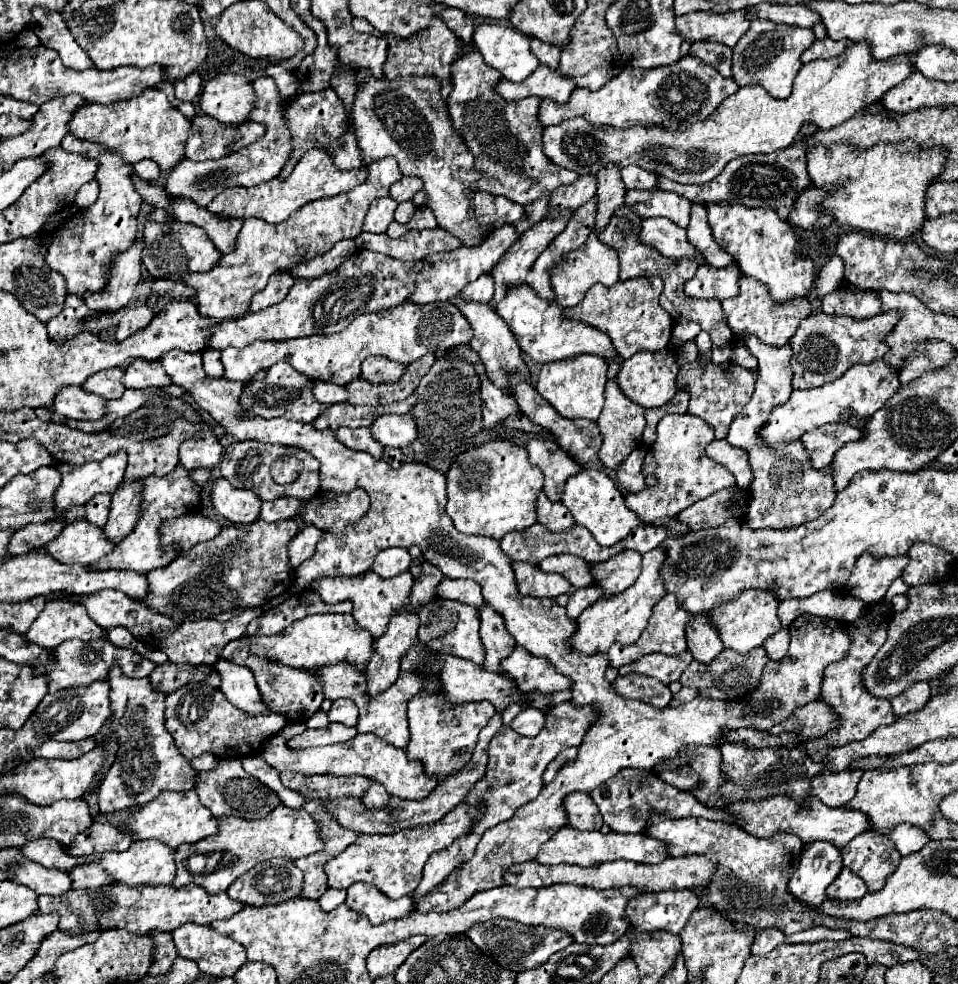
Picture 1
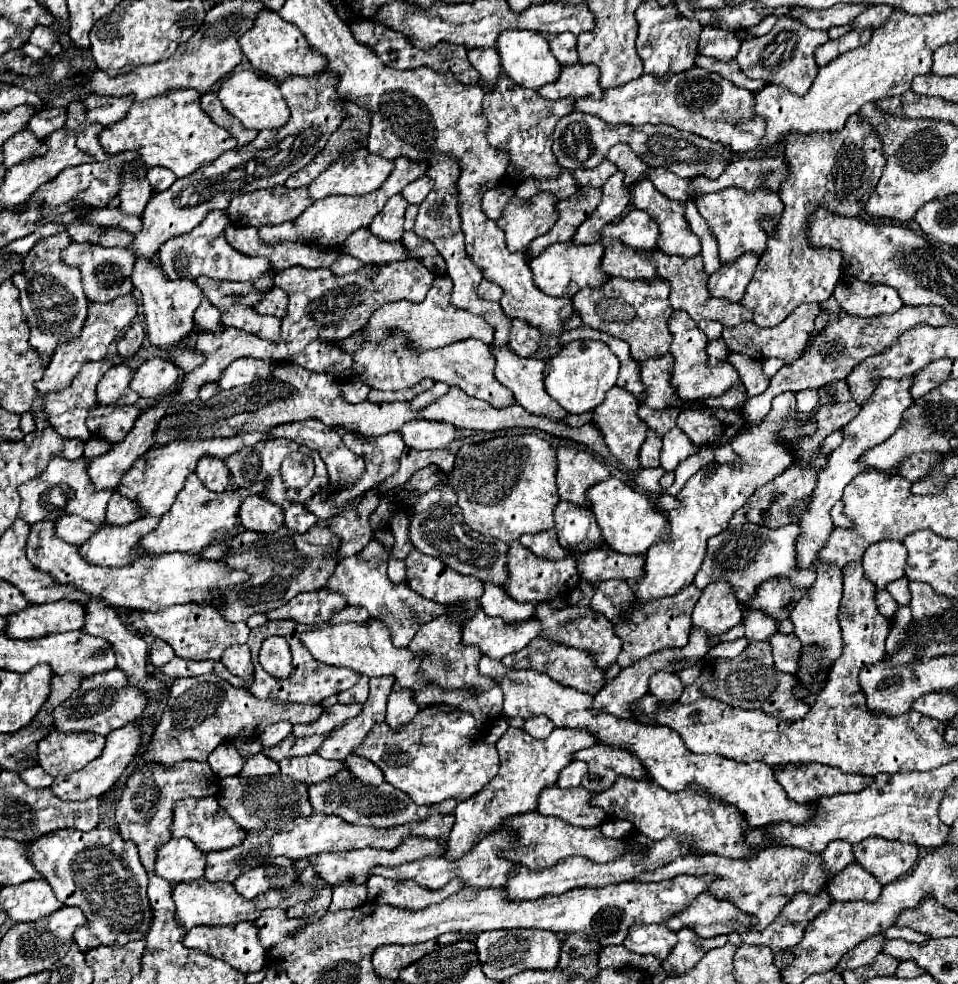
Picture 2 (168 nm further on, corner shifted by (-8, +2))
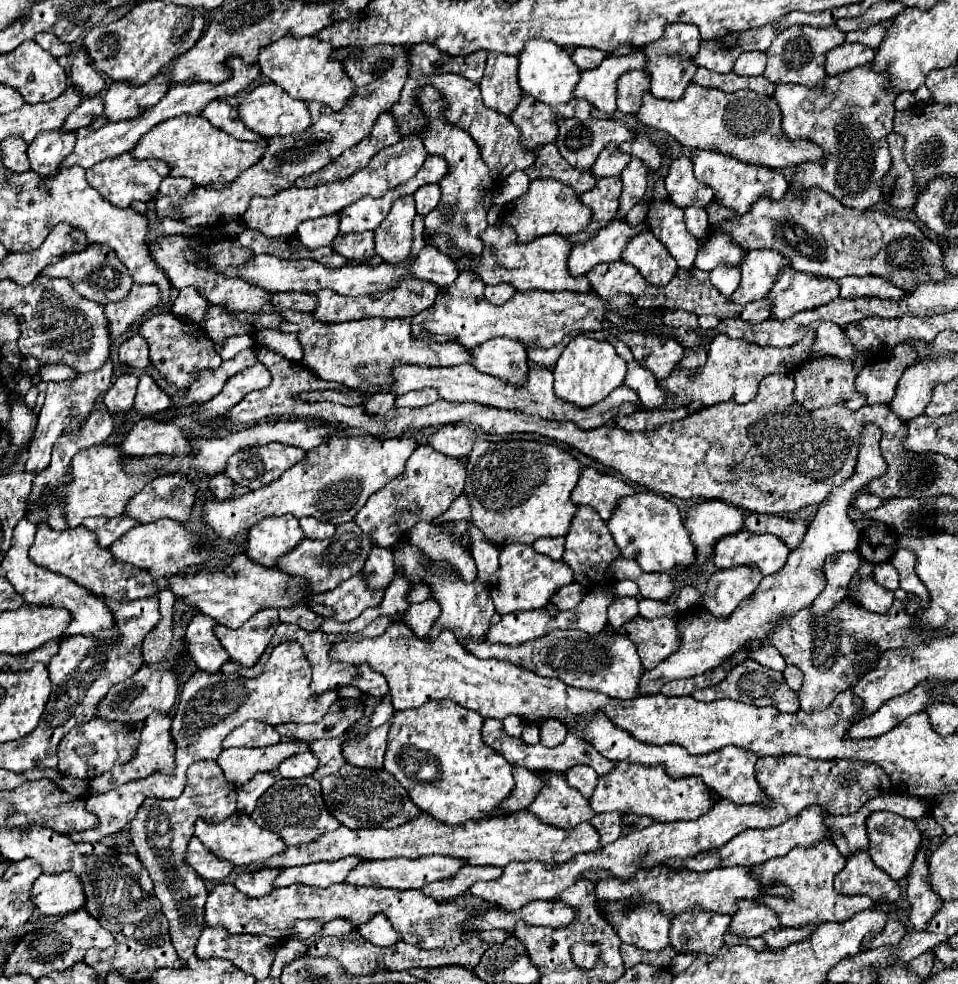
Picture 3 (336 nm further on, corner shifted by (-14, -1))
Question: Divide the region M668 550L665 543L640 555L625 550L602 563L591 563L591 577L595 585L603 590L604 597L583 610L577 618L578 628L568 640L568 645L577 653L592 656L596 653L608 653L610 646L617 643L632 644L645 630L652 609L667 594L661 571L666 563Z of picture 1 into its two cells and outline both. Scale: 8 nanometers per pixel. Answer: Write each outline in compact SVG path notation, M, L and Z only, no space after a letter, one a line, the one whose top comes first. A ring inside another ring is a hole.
M664 542L646 552L642 555L640 575L630 588L626 588L624 592L613 597L602 597L592 606L583 610L577 618L578 628L568 640L569 647L577 653L592 656L596 653L608 653L610 646L617 643L632 644L632 642L636 642L649 622L652 609L667 594L661 578L661 571L666 563L667 555L668 550Z
M625 550L602 563L591 563L591 577L595 585L603 590L604 597L613 597L630 588L641 572L642 555Z

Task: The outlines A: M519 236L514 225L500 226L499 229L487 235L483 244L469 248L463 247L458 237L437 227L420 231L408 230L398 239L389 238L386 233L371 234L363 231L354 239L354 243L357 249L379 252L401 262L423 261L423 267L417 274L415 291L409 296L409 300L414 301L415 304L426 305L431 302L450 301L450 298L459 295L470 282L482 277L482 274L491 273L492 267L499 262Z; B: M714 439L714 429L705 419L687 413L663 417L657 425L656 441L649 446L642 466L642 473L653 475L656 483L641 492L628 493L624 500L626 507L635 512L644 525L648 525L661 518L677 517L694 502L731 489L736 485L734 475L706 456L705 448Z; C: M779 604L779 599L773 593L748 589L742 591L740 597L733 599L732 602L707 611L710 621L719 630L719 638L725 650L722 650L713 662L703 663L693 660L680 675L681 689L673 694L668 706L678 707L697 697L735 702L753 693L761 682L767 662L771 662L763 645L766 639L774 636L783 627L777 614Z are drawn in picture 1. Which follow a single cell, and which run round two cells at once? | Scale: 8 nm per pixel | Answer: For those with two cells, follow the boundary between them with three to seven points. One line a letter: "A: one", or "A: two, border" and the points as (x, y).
A: two, border (460, 245), (448, 251), (430, 253), (423, 261)
B: one
C: two, border (762, 647), (754, 647), (745, 652), (738, 652), (731, 648), (725, 649)

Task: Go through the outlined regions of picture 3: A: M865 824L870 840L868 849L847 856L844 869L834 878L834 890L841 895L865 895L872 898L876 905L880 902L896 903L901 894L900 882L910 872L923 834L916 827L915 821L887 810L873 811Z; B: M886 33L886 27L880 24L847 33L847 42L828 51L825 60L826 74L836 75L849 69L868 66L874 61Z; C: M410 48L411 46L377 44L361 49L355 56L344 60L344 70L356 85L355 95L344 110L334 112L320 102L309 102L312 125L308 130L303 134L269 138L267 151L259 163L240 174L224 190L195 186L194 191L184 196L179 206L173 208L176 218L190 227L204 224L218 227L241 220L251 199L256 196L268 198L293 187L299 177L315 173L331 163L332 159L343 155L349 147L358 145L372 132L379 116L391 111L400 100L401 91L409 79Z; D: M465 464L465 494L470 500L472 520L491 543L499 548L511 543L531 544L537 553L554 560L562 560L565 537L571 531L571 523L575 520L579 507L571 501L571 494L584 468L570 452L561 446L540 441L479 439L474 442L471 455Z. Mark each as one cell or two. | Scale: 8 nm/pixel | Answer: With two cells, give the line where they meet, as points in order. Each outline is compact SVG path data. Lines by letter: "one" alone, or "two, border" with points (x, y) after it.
A: two, border (868, 849), (871, 860), (899, 882)
B: two, border (847, 42), (859, 42), (869, 46), (875, 52)
C: one
D: two, border (564, 537), (541, 536), (531, 544)

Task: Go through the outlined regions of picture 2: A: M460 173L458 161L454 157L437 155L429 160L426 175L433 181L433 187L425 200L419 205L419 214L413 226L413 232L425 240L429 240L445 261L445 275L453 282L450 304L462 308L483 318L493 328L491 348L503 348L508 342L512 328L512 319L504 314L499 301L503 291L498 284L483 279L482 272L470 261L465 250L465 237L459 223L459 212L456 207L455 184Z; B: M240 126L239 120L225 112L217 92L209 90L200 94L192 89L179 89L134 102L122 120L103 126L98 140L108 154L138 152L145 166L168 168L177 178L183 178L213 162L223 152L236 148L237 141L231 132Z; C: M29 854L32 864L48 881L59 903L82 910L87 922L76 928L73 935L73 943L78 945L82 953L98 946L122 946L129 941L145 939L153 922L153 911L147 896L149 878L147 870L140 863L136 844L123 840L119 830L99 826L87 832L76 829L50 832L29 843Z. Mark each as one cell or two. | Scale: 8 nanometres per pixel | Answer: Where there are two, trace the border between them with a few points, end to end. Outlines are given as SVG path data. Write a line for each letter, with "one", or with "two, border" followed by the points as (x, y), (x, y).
A: two, border (483, 279), (477, 286), (477, 293), (483, 299), (498, 302)
B: two, border (201, 94), (199, 96), (199, 107), (212, 120), (230, 133)
C: one

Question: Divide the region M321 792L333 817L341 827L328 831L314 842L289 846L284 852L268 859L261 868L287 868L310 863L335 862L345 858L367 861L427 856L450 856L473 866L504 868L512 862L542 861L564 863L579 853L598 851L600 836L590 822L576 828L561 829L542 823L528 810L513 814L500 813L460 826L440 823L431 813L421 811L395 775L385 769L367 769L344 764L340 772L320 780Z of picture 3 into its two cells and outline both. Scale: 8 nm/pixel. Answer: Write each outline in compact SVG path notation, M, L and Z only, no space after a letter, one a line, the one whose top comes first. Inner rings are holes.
M346 763L340 772L323 777L320 783L328 812L350 829L393 829L408 823L421 812L396 776L383 768L367 769Z
M528 810L513 814L500 813L479 821L460 826L440 823L431 813L421 811L408 823L393 829L350 829L345 825L328 831L314 842L289 846L284 852L268 859L261 868L287 868L310 863L335 862L345 858L359 858L367 861L407 858L420 859L427 856L450 856L464 860L473 866L496 866L504 868L512 862L542 861L542 863L564 863L579 853L598 851L600 836L590 822L580 823L576 828L561 829L542 823Z

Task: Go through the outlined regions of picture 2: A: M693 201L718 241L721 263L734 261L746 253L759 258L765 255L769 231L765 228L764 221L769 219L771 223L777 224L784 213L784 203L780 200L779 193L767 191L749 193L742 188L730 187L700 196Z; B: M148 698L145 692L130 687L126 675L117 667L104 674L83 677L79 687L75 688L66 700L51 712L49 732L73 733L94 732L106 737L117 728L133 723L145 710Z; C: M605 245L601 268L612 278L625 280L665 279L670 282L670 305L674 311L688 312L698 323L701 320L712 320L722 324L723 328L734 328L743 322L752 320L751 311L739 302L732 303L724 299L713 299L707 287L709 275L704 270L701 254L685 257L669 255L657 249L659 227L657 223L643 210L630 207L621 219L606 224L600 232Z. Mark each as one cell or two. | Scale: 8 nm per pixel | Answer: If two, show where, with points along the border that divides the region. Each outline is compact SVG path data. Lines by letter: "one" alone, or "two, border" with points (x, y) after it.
A: one
B: one
C: two, border (604, 244), (611, 238), (616, 238), (639, 249), (656, 249)

